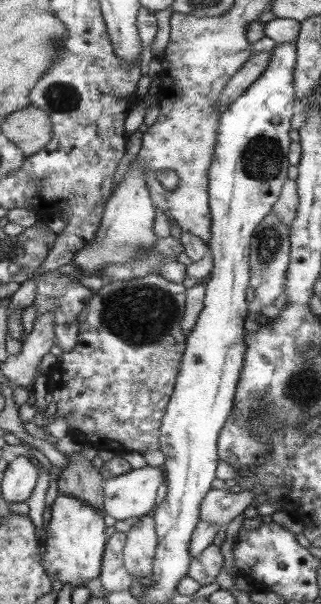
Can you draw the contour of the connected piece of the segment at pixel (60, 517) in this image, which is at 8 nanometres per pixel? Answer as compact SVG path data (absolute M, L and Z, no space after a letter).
M57 494L50 505L51 520L46 526L45 554L41 564L50 580L57 579L61 585L81 587L85 581L97 579L101 573L105 553L105 526L101 510L95 510L82 499L67 494Z

